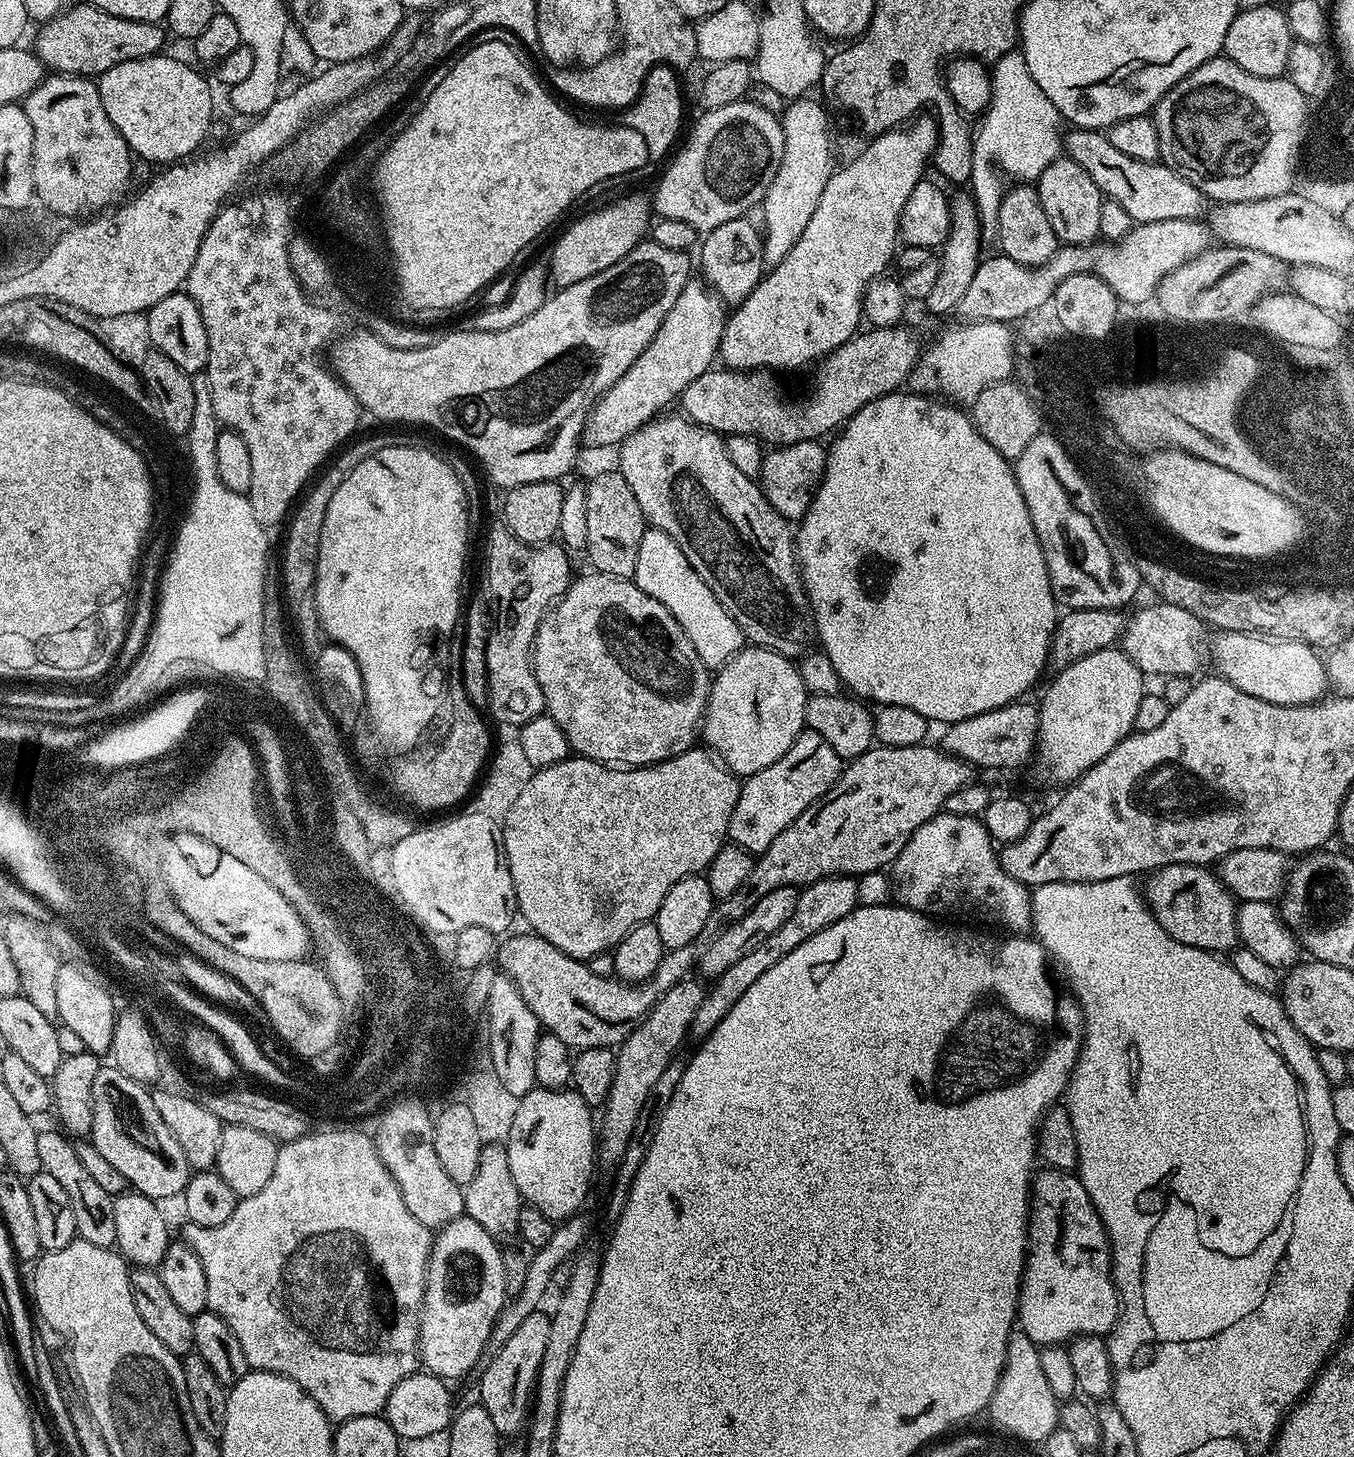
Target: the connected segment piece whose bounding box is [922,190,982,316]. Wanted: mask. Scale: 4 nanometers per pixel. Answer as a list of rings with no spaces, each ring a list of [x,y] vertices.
[[[960,190],[955,197],[949,199],[948,210],[950,212],[950,230],[944,239],[942,251],[939,253],[940,273],[934,281],[934,290],[922,302],[922,308],[933,312],[936,316],[944,316],[956,312],[958,302],[966,295],[966,289],[974,279],[974,270],[978,270],[982,259],[980,253],[980,240],[982,241],[982,229],[980,227],[980,215],[976,209],[976,201],[972,199],[967,191]]]

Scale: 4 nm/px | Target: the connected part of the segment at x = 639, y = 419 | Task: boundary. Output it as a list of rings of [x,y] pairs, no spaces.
[[[690,278],[686,286],[682,286],[682,294],[678,294],[678,299],[674,301],[674,306],[670,306],[670,314],[658,326],[654,338],[638,354],[634,360],[634,366],[606,390],[588,413],[588,420],[584,424],[583,443],[592,448],[608,448],[620,445],[627,436],[637,432],[646,422],[650,422],[654,417],[661,415],[665,411],[667,404],[675,405],[679,401],[680,395],[698,378],[703,372],[709,371],[713,367],[712,363],[717,363],[720,351],[720,339],[724,333],[724,322],[726,319],[726,305],[707,283],[700,278]]]

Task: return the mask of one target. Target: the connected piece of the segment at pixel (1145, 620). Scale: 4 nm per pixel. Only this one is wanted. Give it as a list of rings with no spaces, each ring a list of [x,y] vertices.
[[[1154,602],[1137,610],[1133,616],[1127,617],[1124,635],[1120,637],[1119,647],[1138,666],[1145,677],[1170,676],[1195,677],[1200,667],[1206,664],[1206,625],[1203,620],[1190,614],[1190,610],[1182,610],[1182,606],[1174,606],[1163,602]]]

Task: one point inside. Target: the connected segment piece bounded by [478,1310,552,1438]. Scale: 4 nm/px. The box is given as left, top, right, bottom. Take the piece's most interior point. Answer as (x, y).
(507, 1385)

